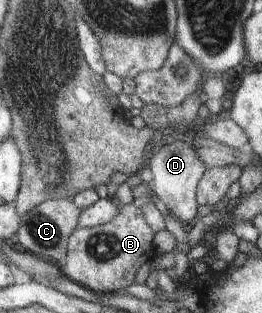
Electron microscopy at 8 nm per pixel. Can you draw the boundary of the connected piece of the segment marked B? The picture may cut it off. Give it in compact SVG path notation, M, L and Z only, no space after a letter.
M135 204L119 205L119 212L110 220L110 223L100 224L93 228L77 227L68 239L65 246L68 257L66 264L61 267L64 277L72 280L86 289L92 289L97 294L110 293L130 285L136 277L136 271L148 261L156 257L153 246L155 231L145 220L143 209Z

